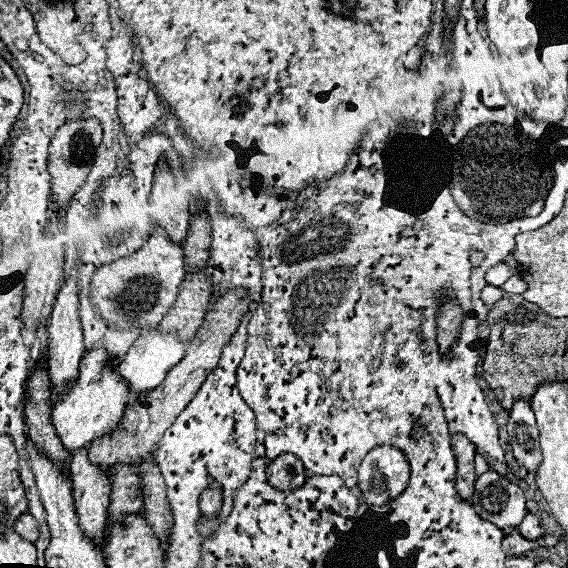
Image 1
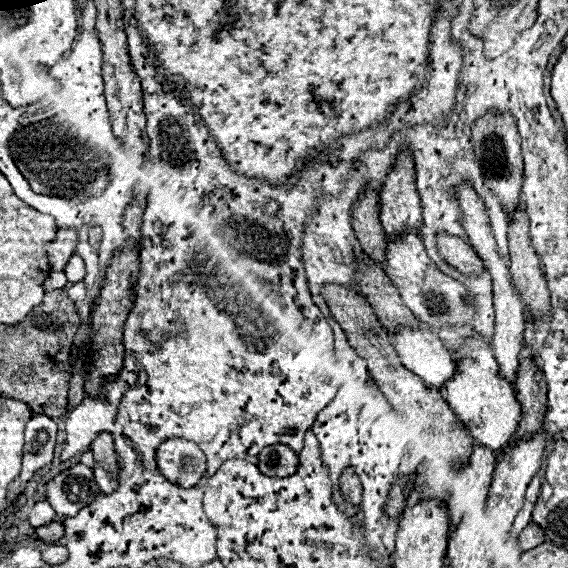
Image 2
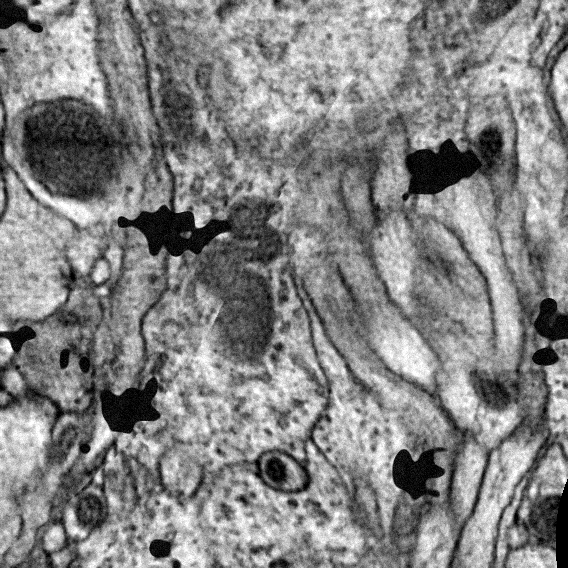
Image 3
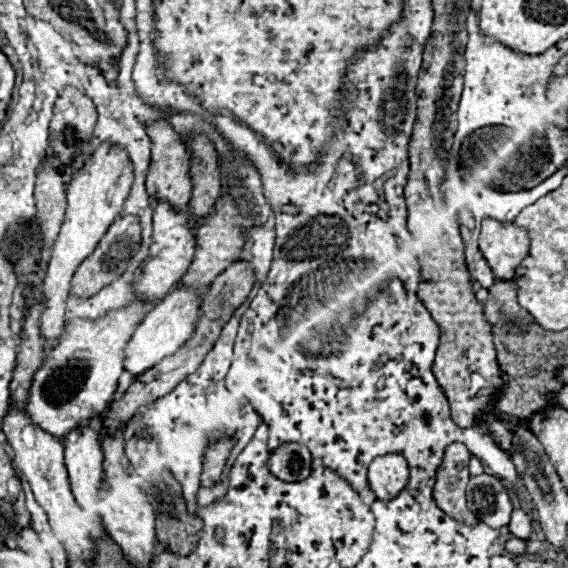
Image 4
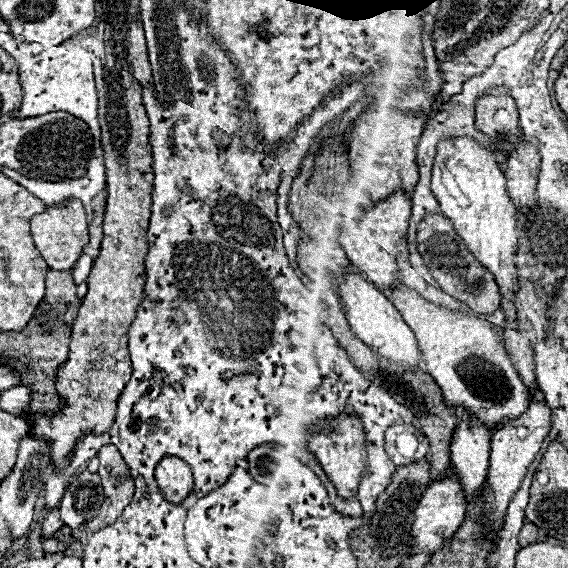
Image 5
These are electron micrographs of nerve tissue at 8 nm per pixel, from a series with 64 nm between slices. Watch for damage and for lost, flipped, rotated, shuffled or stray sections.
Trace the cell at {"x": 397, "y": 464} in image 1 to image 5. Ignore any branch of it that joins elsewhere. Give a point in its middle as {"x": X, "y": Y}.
{"x": 174, "y": 479}

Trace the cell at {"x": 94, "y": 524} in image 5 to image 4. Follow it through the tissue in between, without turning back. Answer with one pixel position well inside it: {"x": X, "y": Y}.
{"x": 450, "y": 489}

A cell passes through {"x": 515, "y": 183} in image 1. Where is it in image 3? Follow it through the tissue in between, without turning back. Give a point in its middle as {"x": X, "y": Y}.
{"x": 74, "y": 151}

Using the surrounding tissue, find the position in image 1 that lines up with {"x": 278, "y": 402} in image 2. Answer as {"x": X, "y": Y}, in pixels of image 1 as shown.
{"x": 290, "y": 408}

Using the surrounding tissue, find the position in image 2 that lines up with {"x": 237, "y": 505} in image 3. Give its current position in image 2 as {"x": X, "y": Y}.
{"x": 236, "y": 498}

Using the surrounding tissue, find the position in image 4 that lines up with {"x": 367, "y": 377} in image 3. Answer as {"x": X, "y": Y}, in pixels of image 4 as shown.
{"x": 186, "y": 371}

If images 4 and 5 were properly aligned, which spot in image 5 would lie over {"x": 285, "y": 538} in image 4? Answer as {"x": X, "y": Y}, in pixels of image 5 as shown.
{"x": 268, "y": 553}

